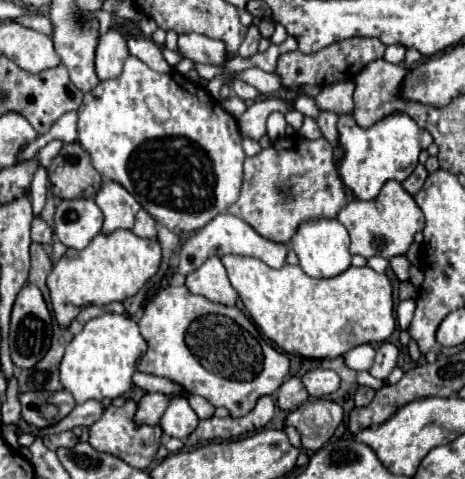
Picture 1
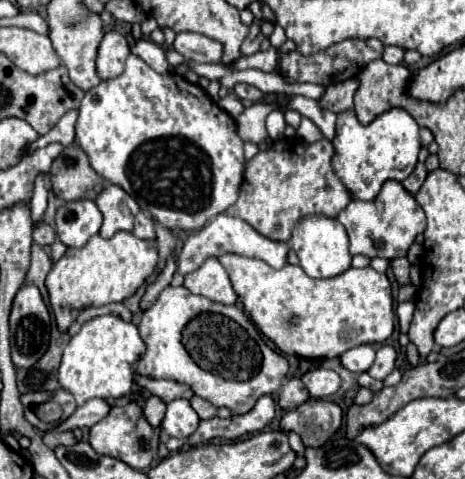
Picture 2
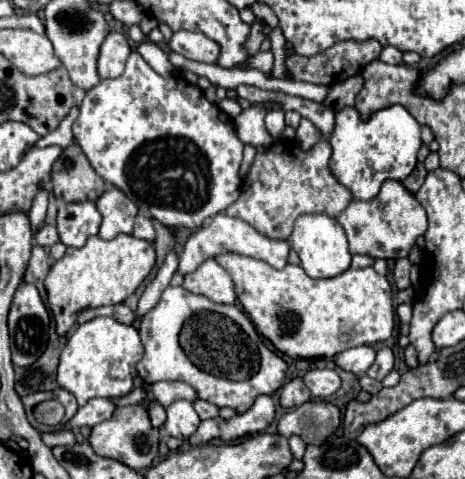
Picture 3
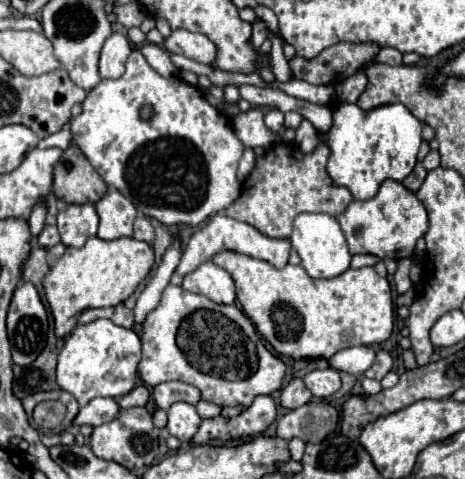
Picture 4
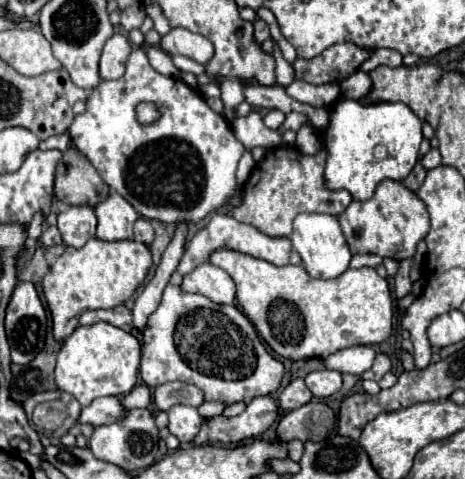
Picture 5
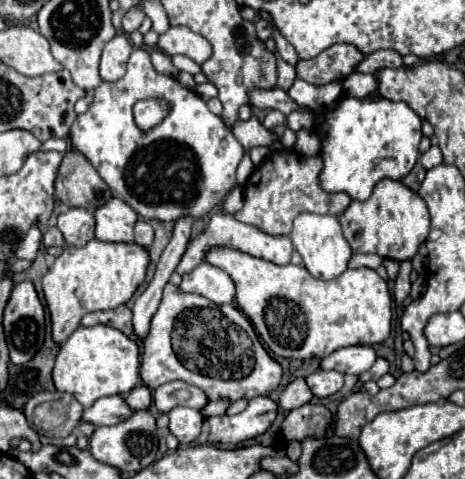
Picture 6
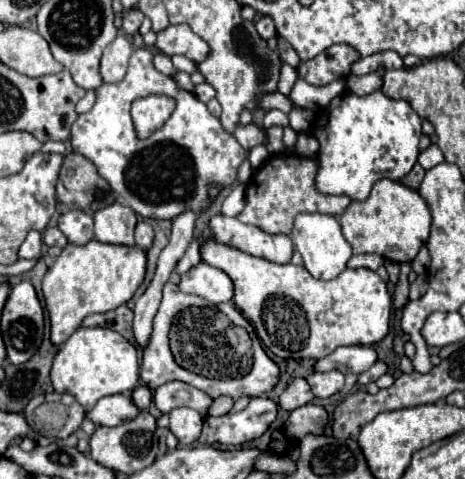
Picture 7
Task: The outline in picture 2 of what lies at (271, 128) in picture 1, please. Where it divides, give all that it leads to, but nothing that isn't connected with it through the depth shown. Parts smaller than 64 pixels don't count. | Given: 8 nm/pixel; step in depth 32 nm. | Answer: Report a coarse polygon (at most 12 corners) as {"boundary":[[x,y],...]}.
{"boundary":[[270,112],[266,128],[270,140],[284,138],[284,112]]}

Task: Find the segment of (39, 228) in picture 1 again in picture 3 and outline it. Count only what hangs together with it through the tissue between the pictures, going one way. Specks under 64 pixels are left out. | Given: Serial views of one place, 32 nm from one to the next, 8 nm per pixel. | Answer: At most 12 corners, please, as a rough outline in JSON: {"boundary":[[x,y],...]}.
{"boundary":[[44,224],[34,232],[34,242],[52,246],[58,240],[54,226]]}

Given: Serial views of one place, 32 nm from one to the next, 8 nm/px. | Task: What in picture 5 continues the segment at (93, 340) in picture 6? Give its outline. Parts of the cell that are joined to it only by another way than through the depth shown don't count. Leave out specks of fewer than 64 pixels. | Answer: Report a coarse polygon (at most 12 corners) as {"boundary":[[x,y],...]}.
{"boundary":[[110,322],[66,338],[56,384],[82,406],[126,396],[140,342]]}

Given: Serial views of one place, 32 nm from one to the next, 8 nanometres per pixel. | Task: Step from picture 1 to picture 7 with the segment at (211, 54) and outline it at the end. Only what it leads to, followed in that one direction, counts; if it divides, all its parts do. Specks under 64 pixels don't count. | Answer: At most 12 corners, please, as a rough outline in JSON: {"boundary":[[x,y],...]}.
{"boundary":[[188,24],[158,34],[156,50],[200,64],[210,46]]}

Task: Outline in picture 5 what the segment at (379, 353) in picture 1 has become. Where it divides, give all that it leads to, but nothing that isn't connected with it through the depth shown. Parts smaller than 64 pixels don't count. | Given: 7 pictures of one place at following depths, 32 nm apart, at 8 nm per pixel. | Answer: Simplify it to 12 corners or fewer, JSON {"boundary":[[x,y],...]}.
{"boundary":[[378,354],[362,378],[380,380],[392,368],[386,354]]}

